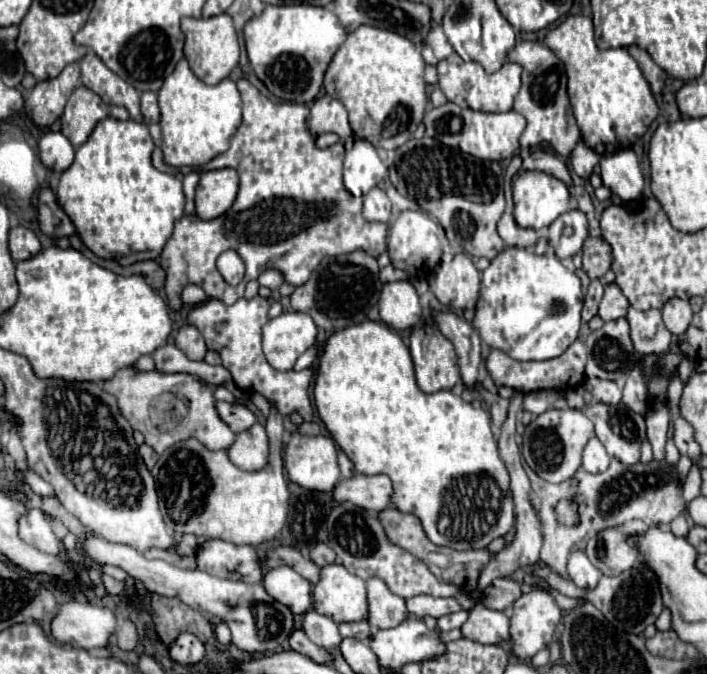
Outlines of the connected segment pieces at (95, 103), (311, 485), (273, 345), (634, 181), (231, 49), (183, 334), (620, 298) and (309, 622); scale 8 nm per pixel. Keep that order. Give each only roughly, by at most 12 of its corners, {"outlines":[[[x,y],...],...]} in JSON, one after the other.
{"outlines":[[[87,87],[71,93],[61,133],[79,147],[109,109]],[[295,431],[283,459],[289,479],[329,493],[339,483],[337,447]],[[281,313],[263,327],[263,353],[289,371],[315,337],[307,313]],[[631,149],[601,157],[601,179],[623,203],[643,199]],[[227,13],[185,17],[185,59],[207,85],[239,63]],[[183,325],[175,345],[193,361],[207,353],[203,335]],[[611,283],[599,305],[603,321],[627,315],[629,301]],[[307,611],[303,631],[323,647],[339,647],[343,639],[333,619]]]}

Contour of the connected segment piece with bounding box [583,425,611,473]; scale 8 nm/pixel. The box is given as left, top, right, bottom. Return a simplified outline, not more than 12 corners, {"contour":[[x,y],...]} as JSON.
{"contour":[[593,437],[583,451],[583,469],[601,473],[611,457],[603,443]]}

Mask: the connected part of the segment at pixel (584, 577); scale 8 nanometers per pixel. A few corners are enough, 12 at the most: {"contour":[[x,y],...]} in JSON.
{"contour":[[583,551],[569,557],[569,579],[581,589],[599,583],[599,569]]}

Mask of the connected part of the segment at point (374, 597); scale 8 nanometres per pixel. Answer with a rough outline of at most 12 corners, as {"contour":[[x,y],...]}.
{"contour":[[367,579],[369,625],[393,629],[409,617],[405,599]]}

